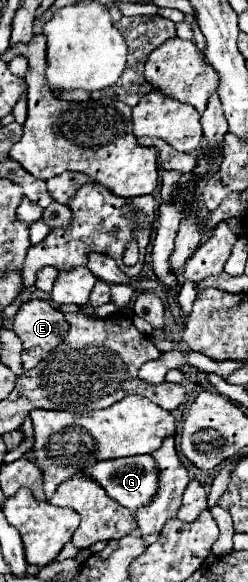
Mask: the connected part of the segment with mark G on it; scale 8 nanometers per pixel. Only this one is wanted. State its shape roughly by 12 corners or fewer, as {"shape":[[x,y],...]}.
{"shape":[[152,455],[98,461],[82,471],[136,511],[158,487]]}

